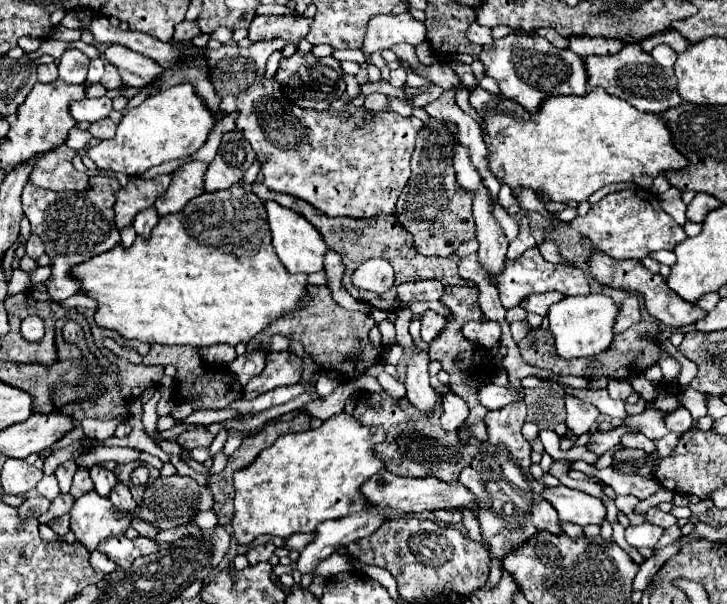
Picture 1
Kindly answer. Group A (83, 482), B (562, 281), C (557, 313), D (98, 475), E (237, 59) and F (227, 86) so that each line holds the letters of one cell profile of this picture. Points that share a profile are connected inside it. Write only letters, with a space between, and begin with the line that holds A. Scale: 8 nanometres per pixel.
A
B
C
D
E F

